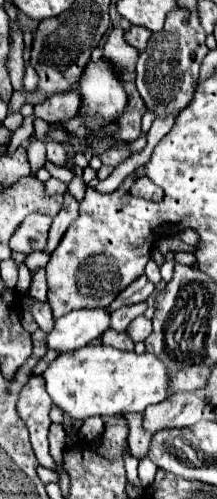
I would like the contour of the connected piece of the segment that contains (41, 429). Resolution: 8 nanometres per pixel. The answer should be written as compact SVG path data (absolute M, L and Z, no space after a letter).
M34 375L22 388L17 402L17 410L21 414L21 420L27 424L31 434L31 444L35 450L35 456L41 466L57 470L51 454L49 454L49 412L51 412L51 398L45 388L45 380L42 375Z

